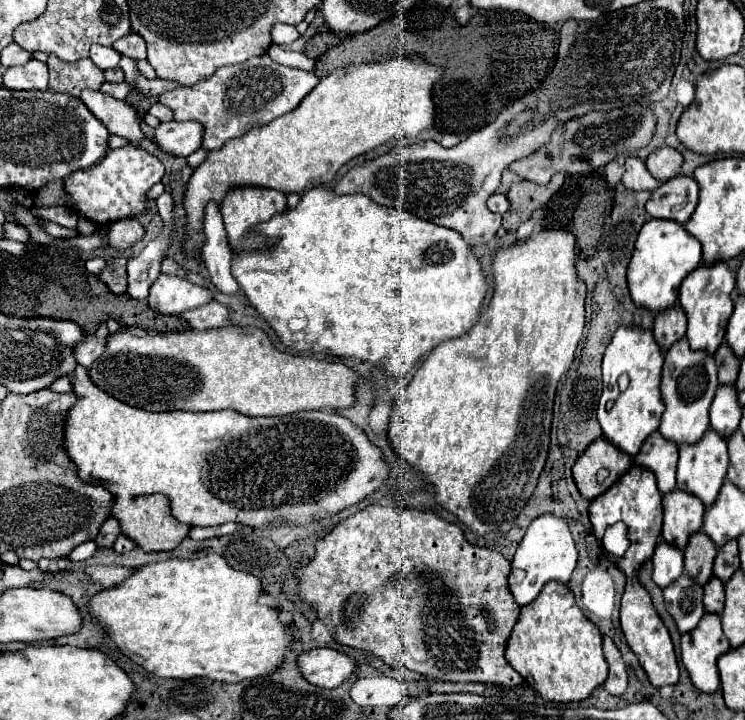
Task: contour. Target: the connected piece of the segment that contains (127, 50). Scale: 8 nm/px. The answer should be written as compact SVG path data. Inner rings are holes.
M134 31L124 35L120 41L116 41L112 45L120 55L126 55L130 59L146 59L146 43L144 39L140 39Z

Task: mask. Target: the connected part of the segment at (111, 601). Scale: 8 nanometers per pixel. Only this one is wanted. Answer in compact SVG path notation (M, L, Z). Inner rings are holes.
M208 555L202 559L168 559L162 563L152 563L152 565L144 565L138 569L136 575L132 575L128 581L124 581L122 585L116 585L112 589L104 589L98 595L94 595L90 599L90 611L92 615L96 615L108 629L108 635L112 637L112 641L120 647L120 651L124 655L128 655L134 663L142 665L146 671L158 675L158 677L168 677L168 679L190 679L190 677L208 677L208 679L218 679L218 681L226 681L226 683L240 683L244 679L252 679L252 677L264 677L268 673L272 673L272 669L280 667L280 661L284 661L286 651L292 647L292 643L296 641L294 637L294 629L292 625L286 625L280 621L280 611L260 603L260 595L264 595L262 583L258 577L244 573L244 571L236 571L232 567L228 567L228 563L222 557L216 555Z

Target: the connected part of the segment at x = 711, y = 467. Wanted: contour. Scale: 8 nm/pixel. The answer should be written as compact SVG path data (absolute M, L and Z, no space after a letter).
M708 429L708 433L704 433L704 439L700 439L696 445L680 447L680 461L678 461L678 471L676 471L678 485L676 487L680 487L680 491L686 491L686 493L698 497L704 503L704 507L710 507L716 501L720 487L724 485L726 469L728 469L726 441L718 433L712 433L712 429Z

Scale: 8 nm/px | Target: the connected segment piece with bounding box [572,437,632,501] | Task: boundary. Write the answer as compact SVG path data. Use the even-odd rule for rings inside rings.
M600 437L576 459L572 475L580 495L588 501L594 501L602 493L606 493L608 485L614 485L630 467L632 467L632 457L618 451L604 437ZM600 469L608 469L610 473L602 485L596 479L596 473Z

